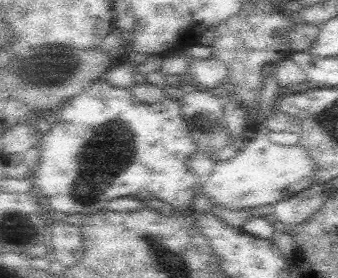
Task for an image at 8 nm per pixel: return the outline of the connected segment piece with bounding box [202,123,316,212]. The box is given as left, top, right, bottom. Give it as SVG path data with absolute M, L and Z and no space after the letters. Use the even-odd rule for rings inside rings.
M262 123L256 137L241 144L241 150L234 157L223 161L217 159L214 171L202 184L202 192L212 205L246 212L256 206L274 206L280 200L287 200L306 190L314 181L314 169L316 164L304 146L271 142L268 128Z

